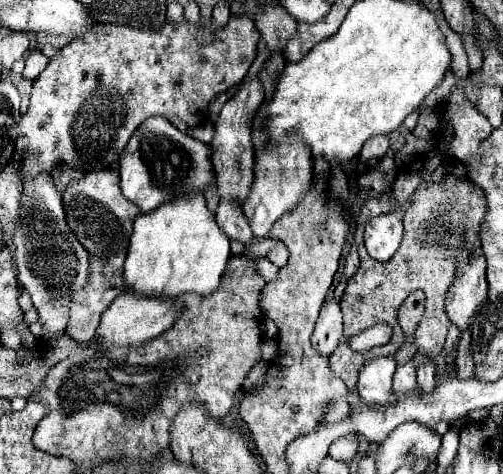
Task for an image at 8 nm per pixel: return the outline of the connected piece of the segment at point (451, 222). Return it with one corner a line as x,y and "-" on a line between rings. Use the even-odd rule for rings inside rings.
447,175
441,183
419,185
419,189
415,189
415,193
407,201
407,205
403,205
405,233
403,233
401,247
389,261
381,263
381,261
373,259
364,247
363,225
373,217
377,217
385,211
391,211
393,207
395,207
393,199
387,197
387,193
385,193
385,195
369,199
363,205
359,219
357,219
359,225
355,229
355,243
357,243
357,249
361,255
361,265
359,265
357,273
349,279
345,293
339,301
341,311
343,311
343,321
345,321
345,339
349,339
377,323
387,323
393,329
393,335
387,345
373,347
369,351
361,351
361,353
351,351
349,343
343,341
331,353
331,357
329,357
331,369
335,375
339,375
345,381
349,391
355,391
357,375
369,359
393,357
397,353
397,349
405,343
405,335
401,333
401,327
397,323
397,311
411,291
417,291
417,289
425,291
425,315
421,317
421,321
415,329
413,345
425,357
437,359
441,355
443,343
445,343
445,337
447,337
447,331
451,325
451,321
445,313
445,307
443,307
443,299
457,275
457,263
459,263
457,257
465,249
465,235
475,231
479,237
481,223
485,221
485,213
487,213
487,199
485,199
483,189
479,189
477,185
471,185
471,181
467,181
467,179
455,181
453,175

